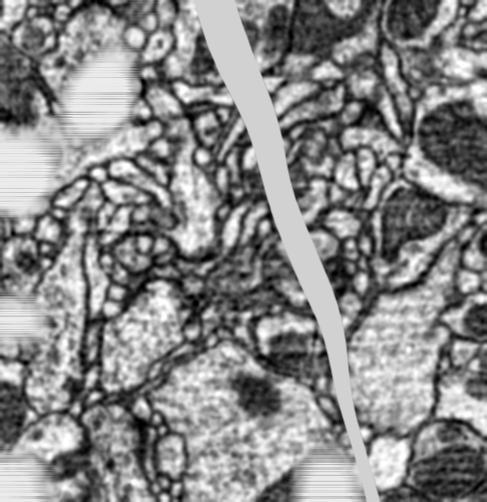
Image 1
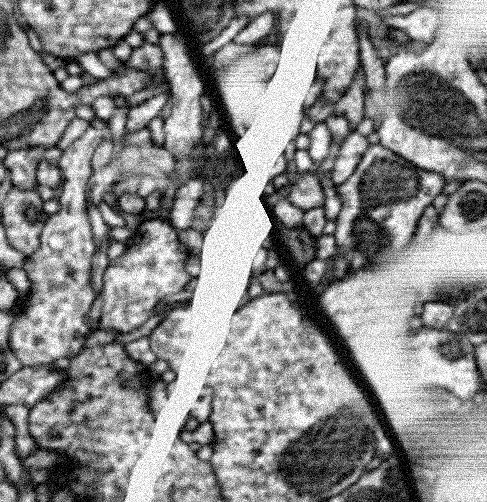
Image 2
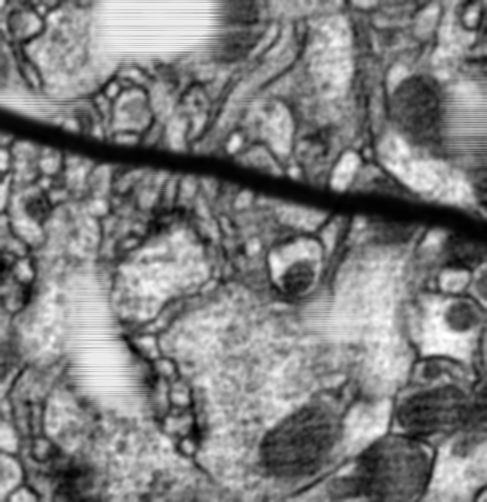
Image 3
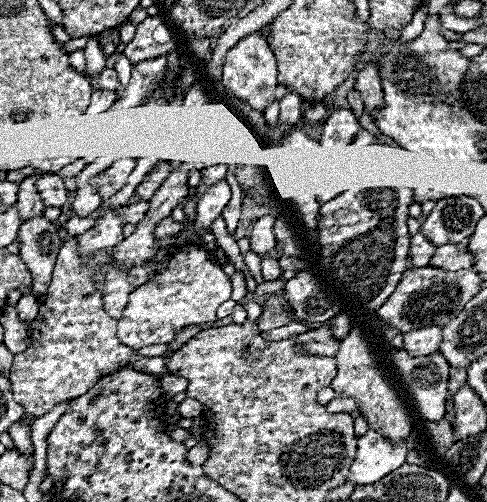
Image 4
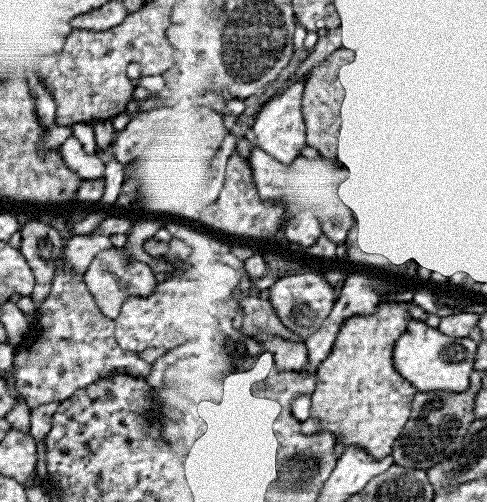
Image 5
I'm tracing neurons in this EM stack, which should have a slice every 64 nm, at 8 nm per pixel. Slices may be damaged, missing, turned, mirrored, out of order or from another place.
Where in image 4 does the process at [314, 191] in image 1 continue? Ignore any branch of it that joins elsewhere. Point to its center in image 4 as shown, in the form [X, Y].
[250, 69]

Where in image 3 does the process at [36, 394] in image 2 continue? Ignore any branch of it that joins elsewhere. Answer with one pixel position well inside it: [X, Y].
[29, 385]

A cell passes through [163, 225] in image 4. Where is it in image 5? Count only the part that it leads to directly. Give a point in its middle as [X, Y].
[158, 250]

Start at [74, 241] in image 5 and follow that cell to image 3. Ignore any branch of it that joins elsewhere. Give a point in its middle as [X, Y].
[98, 192]

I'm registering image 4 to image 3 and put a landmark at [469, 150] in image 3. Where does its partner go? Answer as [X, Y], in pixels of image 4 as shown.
[467, 113]

